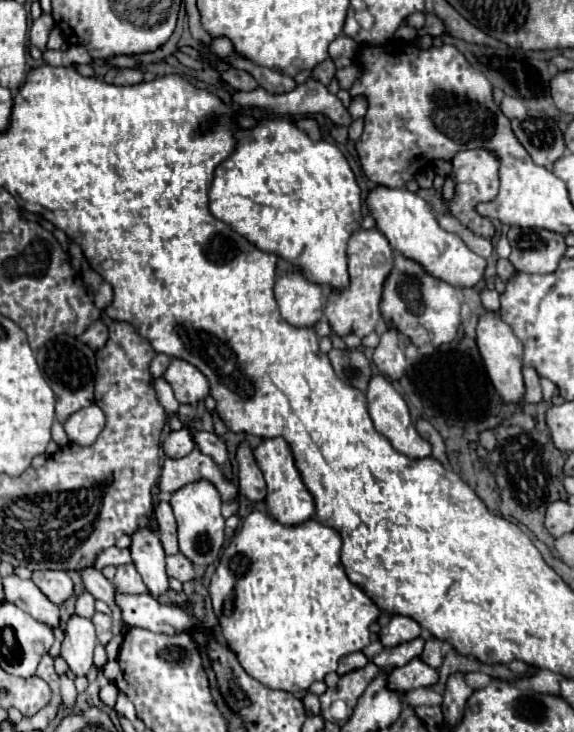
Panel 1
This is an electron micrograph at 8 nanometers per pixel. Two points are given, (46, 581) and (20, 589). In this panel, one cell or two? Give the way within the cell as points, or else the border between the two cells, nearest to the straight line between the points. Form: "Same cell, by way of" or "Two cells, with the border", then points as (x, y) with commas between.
Two cells, with the border (30, 579), (51, 602), (59, 605)

